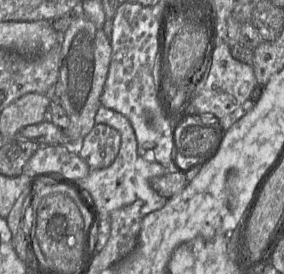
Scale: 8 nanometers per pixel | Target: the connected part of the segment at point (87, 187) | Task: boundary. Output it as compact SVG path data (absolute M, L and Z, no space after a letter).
M101 105L95 116L95 123L106 124L116 129L121 135L119 153L107 168L91 170L83 179L75 180L85 191L90 193L100 215L129 206L137 200L142 201L141 217L163 208L168 199L159 195L150 184L152 178L168 172L160 163L145 160L138 152L138 142L131 122L122 114Z

